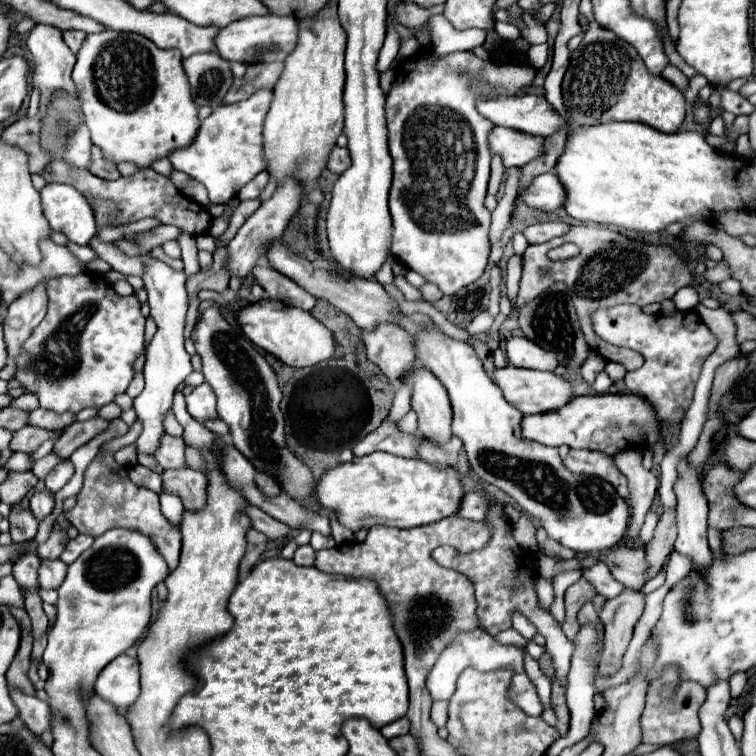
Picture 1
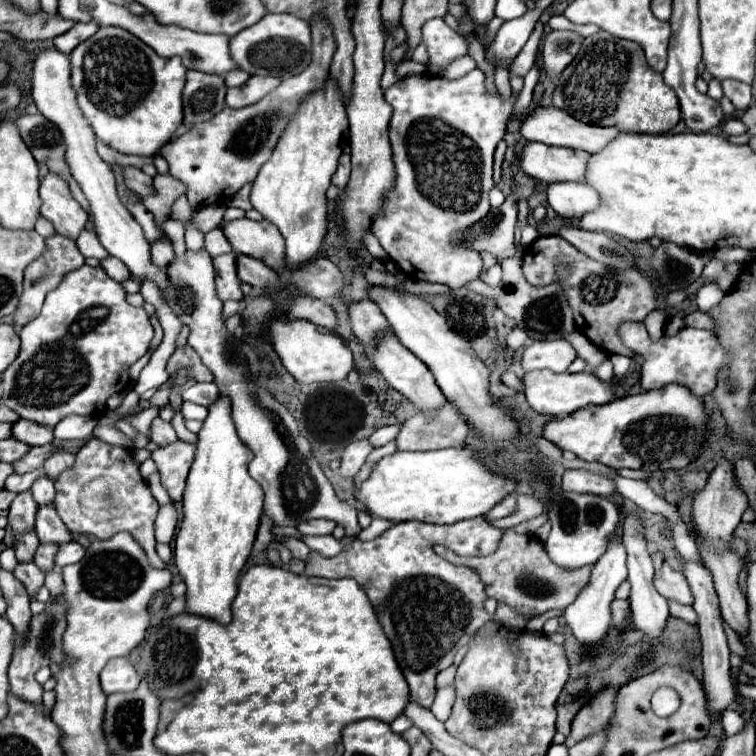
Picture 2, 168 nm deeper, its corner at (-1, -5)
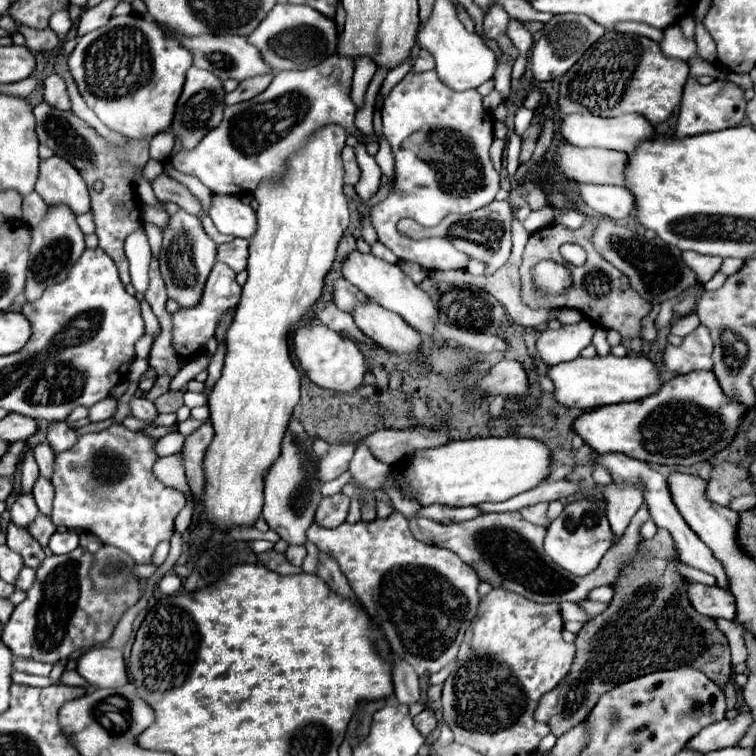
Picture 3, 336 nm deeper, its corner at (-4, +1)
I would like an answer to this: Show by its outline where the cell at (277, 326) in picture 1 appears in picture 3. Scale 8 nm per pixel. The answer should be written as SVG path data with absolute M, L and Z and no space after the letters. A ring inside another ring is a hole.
M304 325L304 327L296 329L292 343L294 343L294 355L300 363L300 367L304 369L308 379L312 383L316 383L318 387L346 393L346 391L354 391L358 385L362 385L366 365L364 365L364 355L360 353L360 349L356 347L354 341L342 337L340 333L336 333L324 325Z

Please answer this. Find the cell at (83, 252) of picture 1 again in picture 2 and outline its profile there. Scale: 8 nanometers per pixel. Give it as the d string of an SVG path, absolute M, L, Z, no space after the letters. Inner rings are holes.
M55 233L55 237L45 239L45 245L47 245L47 249L45 249L33 263L29 263L29 267L25 269L23 295L21 295L19 307L17 307L15 315L13 315L17 329L19 329L21 325L33 321L33 317L37 317L37 313L41 311L41 305L43 305L43 301L45 301L45 295L47 295L49 291L53 291L69 271L79 269L79 265L85 263L85 257L83 257L81 251L77 249L75 241L69 239L69 237L63 237L63 235L57 235L57 233Z

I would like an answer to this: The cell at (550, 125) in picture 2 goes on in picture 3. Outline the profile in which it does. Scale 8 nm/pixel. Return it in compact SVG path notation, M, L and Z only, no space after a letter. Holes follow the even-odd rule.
M574 113L574 115L568 115L562 119L560 133L568 143L578 145L578 147L604 147L604 149L616 149L616 151L630 153L640 141L650 139L654 135L654 127L638 113L620 115L620 117L612 117L612 119L596 117L590 113L586 113L586 115Z

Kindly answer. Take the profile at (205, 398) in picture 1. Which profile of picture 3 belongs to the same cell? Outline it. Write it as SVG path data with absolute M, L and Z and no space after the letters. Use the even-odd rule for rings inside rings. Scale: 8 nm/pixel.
M186 391L184 393L184 403L192 409L192 407L198 407L198 405L206 405L208 403L208 395L206 393L192 393L192 391Z

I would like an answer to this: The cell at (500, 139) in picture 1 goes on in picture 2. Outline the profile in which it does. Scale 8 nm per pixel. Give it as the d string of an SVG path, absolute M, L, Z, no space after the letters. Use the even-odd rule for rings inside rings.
M527 143L521 153L521 169L543 183L585 181L589 153L579 149L551 147L545 143Z

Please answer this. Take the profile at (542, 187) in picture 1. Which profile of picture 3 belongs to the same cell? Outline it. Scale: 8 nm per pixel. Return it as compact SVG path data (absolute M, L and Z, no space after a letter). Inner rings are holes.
M578 185L578 195L584 199L584 203L610 219L622 219L628 217L632 211L634 197L624 187L616 185Z

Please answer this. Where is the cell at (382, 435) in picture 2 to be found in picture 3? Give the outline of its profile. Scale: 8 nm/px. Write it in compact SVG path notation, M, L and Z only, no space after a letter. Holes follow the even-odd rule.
M358 445L354 459L350 463L350 473L354 477L356 483L362 483L368 489L382 489L390 495L390 501L394 505L396 511L400 511L408 521L410 521L410 531L418 541L424 541L428 545L436 545L436 547L444 547L452 553L456 553L464 563L472 565L478 573L478 577L486 583L492 583L492 587L504 587L512 593L520 593L526 599L538 601L538 603L550 603L550 601L568 601L568 593L574 597L570 597L570 601L582 603L588 599L590 591L600 587L600 585L612 585L612 581L616 581L616 577L620 575L622 567L628 565L634 557L634 553L638 551L640 543L642 543L642 535L640 535L640 527L650 521L650 513L646 509L646 505L642 505L636 515L632 517L630 527L624 533L624 539L620 539L618 545L614 545L604 559L600 561L600 565L596 567L596 571L584 575L584 577L576 577L576 575L568 575L568 571L564 571L562 567L558 567L542 549L542 541L546 535L546 529L540 525L534 525L526 519L520 519L520 513L488 513L482 517L476 517L472 521L462 521L462 523L452 523L452 525L440 525L432 519L420 519L416 513L420 509L420 503L414 499L408 499L406 495L402 495L396 487L386 485L386 479L390 475L390 467L386 463L380 463L370 451L368 447Z

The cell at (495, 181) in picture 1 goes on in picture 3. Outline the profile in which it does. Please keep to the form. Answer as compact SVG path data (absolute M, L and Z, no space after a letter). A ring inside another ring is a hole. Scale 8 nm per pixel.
M496 139L496 141L492 143L492 147L490 147L490 157L492 157L492 163L494 163L494 169L496 169L496 171L500 171L502 168L505 144L505 140Z

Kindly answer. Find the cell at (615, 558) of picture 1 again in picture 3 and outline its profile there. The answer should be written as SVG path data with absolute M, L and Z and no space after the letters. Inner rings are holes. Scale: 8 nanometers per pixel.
M682 581L686 585L688 591L688 599L692 603L692 607L708 617L724 617L724 619L732 619L736 615L736 605L734 605L734 597L720 589L720 587L708 587L696 581Z

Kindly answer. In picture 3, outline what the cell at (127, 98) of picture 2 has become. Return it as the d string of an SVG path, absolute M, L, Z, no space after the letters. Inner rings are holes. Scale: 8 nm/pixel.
M134 13L112 17L104 27L82 35L68 57L68 69L86 105L106 127L130 139L152 139L170 129L190 65L192 55L176 39L166 37L152 19Z

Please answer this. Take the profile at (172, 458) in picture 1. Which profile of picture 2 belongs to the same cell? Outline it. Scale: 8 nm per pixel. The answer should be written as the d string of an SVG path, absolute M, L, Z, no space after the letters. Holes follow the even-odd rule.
M155 417L151 421L151 441L157 443L159 447L165 447L169 443L175 443L177 441L177 435L175 435L175 429L171 427L171 423L163 421L161 417Z

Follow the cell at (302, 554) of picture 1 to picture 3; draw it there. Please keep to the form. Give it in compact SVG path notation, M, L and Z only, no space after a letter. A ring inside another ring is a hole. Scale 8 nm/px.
M290 545L288 549L286 549L286 557L288 557L288 561L292 563L292 565L302 565L302 561L304 561L304 557L306 557L306 547L304 545Z

